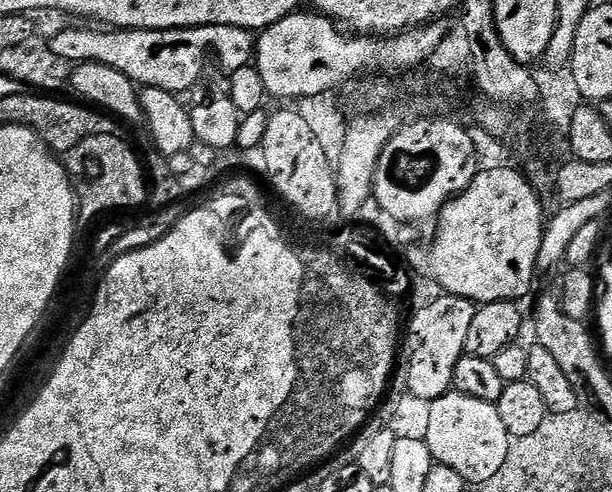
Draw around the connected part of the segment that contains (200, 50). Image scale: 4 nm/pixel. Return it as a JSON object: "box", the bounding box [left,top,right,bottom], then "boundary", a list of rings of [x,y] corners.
{"box":[46,26,254,94],"boundary":[[[77,26],[68,27],[66,30],[58,34],[57,37],[49,39],[46,46],[50,51],[53,51],[59,58],[64,58],[69,61],[72,66],[77,64],[105,64],[106,66],[114,66],[114,70],[122,70],[122,74],[126,74],[126,78],[130,78],[138,86],[144,88],[161,88],[173,94],[181,94],[187,88],[192,88],[200,80],[200,67],[204,64],[204,59],[207,58],[208,52],[216,52],[216,56],[220,59],[220,64],[225,68],[228,74],[237,72],[240,68],[247,68],[253,63],[254,60],[254,36],[251,31],[237,30],[234,28],[225,28],[223,26],[205,26],[202,28],[170,28],[167,30],[149,30],[147,28],[133,28],[131,30],[101,30],[96,26],[88,26],[92,28],[77,28]]]}

